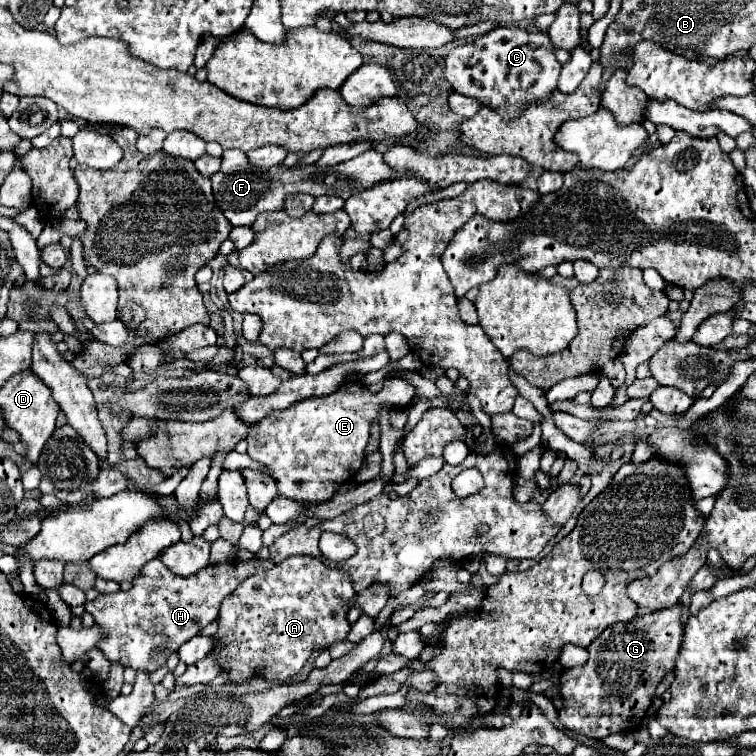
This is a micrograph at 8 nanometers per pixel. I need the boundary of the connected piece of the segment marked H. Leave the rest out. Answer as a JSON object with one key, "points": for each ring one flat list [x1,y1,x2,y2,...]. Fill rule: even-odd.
{"points":[[155,558,141,568,141,574,133,580,129,592,99,594,95,600,85,604,91,612,95,624,105,632,103,642,97,648,105,654,111,664,121,664,123,668,133,668,135,672,155,672,167,664,167,658,177,652,181,644,199,634,199,630,217,618,219,606,225,596,229,596,245,578,259,574,273,566,271,560,251,558,247,562,231,560,227,564,207,566,199,574,181,578,165,568,165,564]]}

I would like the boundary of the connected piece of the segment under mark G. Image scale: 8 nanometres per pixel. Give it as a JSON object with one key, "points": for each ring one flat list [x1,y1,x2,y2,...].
{"points":[[681,604,605,630,605,634,587,648,587,664,569,668,561,674,559,694,563,698,563,708,557,712,559,722,567,730,593,740,603,740,609,734,633,732,639,728,641,718,651,706,657,684,675,666,681,638]]}

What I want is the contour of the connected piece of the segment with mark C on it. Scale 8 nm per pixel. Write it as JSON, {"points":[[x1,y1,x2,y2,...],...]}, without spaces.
{"points":[[495,26,473,42,449,50,445,58,445,80,455,92,479,100,483,106,497,110,505,122,511,122,523,114,525,106,549,100,553,92,557,92,561,68,547,32]]}

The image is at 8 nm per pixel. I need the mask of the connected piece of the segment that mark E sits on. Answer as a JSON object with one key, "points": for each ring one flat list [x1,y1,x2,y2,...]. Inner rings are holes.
{"points":[[385,378,385,386,375,394,357,380,345,382,329,396,297,402,253,424,247,436,247,454,269,470,281,496,297,502,327,502,333,498,335,488,351,480,361,468,369,430,379,420,379,412,385,406,409,408,413,398,415,386,403,378]]}

